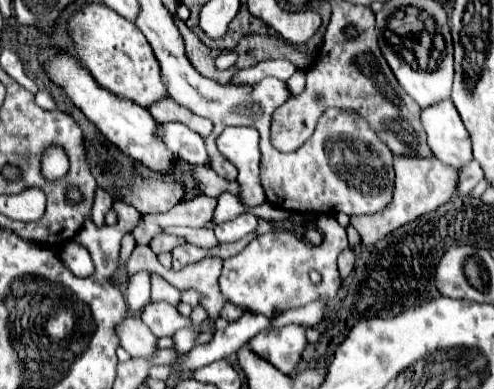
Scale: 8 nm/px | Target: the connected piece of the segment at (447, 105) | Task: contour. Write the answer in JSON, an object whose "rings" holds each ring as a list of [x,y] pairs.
{"rings":[[[447,99],[439,105],[423,109],[421,121],[427,133],[429,147],[445,165],[461,171],[461,165],[467,165],[473,159],[469,133],[457,109],[453,107],[453,101]]]}

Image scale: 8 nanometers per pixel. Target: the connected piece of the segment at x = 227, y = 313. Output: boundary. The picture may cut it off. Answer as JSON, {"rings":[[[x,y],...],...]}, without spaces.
{"rings":[[[227,302],[220,313],[220,317],[226,320],[228,318],[229,322],[233,322],[239,319],[243,313],[244,310],[241,307]]]}

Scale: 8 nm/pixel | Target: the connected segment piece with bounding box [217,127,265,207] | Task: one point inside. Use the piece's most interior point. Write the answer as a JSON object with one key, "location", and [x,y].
{"location":[240,145]}

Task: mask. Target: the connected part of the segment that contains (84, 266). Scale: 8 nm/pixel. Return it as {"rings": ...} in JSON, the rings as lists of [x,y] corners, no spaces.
{"rings":[[[71,240],[59,251],[59,257],[65,265],[69,265],[69,269],[73,273],[77,273],[79,277],[89,277],[93,275],[93,261],[89,257],[89,251],[83,246]]]}

